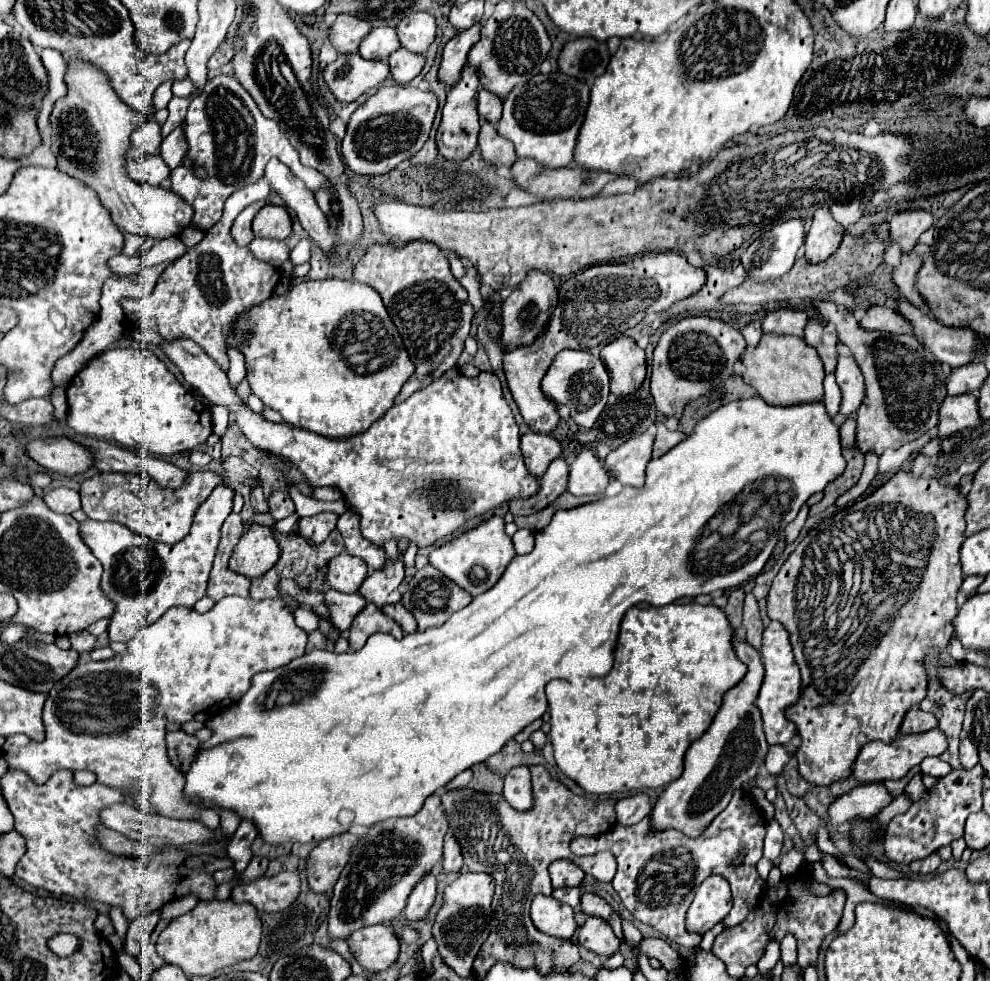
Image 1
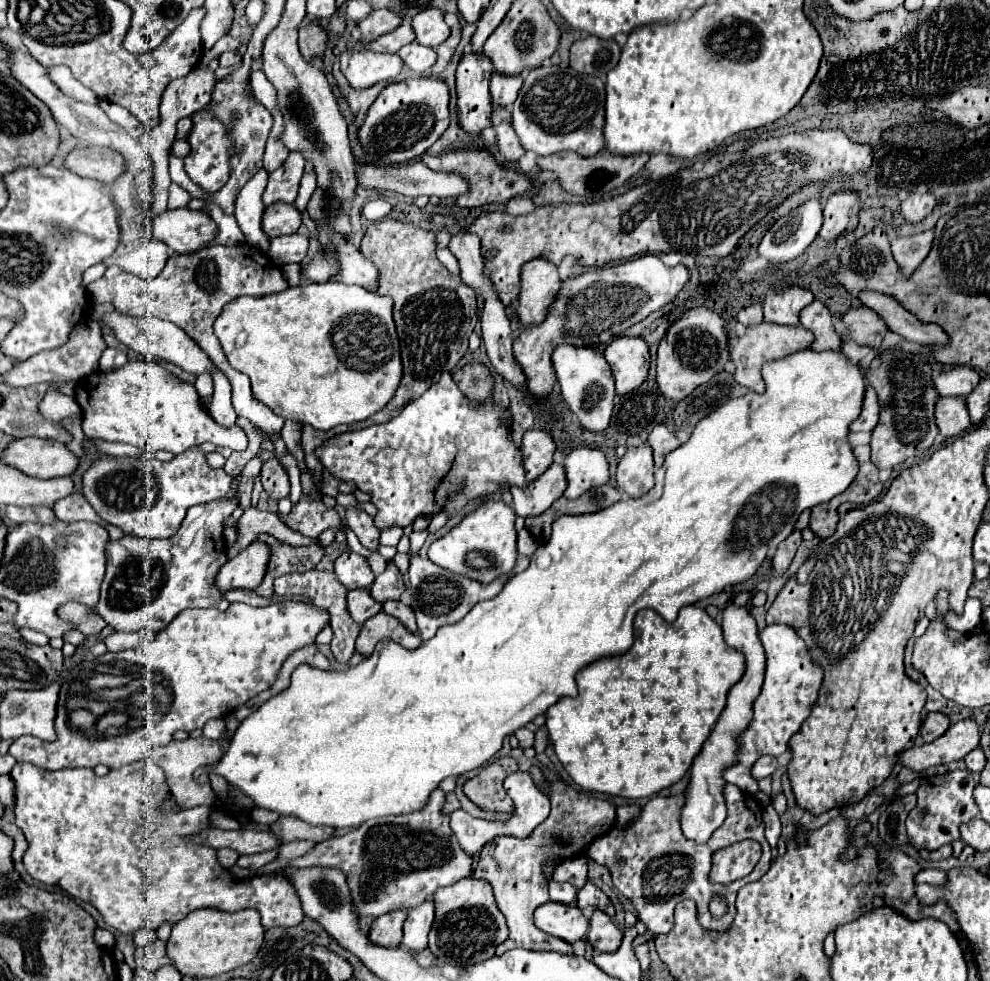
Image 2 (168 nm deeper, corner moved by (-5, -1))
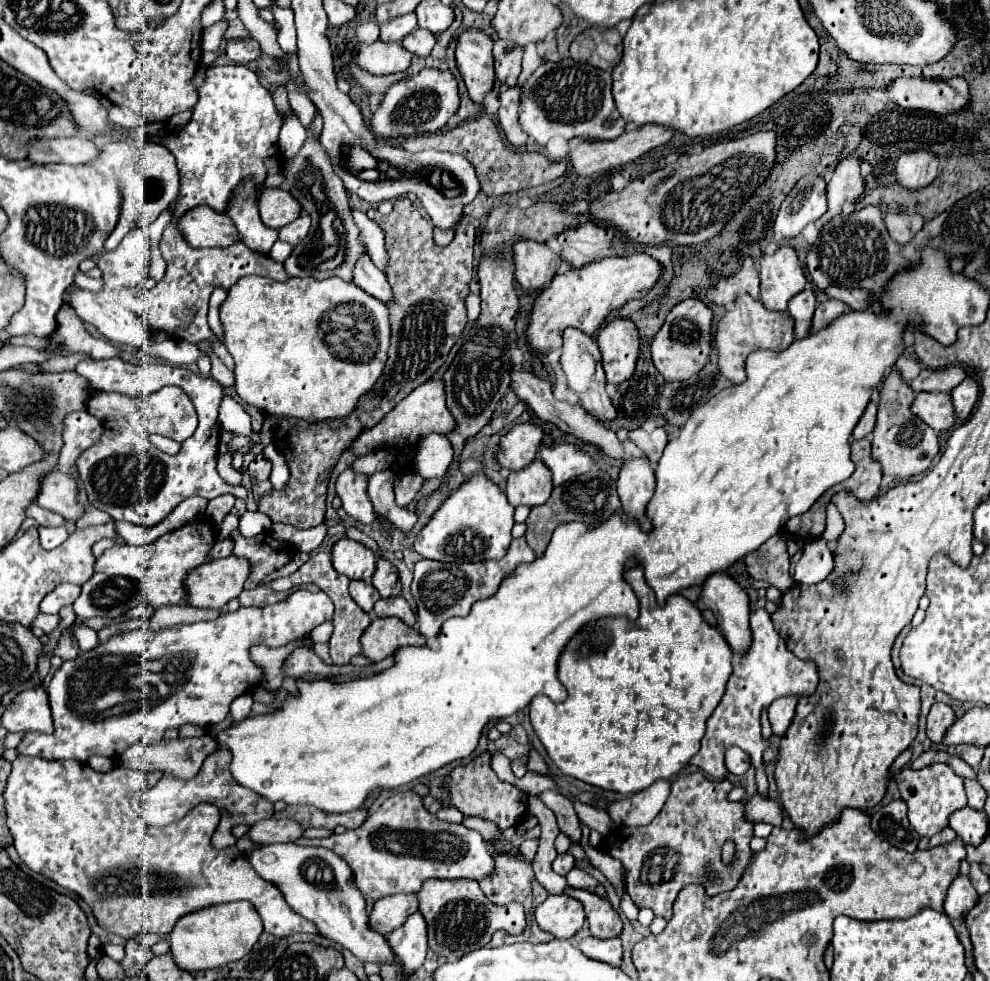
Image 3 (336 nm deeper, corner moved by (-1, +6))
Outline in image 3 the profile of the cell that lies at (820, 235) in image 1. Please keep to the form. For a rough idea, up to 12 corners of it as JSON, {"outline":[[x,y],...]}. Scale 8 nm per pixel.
{"outline":[[841,158],[827,186],[827,212],[815,222],[823,228],[855,202],[863,190],[861,160]]}

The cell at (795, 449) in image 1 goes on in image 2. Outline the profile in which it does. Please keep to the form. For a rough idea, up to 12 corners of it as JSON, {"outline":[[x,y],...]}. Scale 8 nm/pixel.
{"outline":[[843,353],[765,363],[655,487],[561,515],[411,651],[307,663],[231,737],[255,807],[427,805],[843,493]]}

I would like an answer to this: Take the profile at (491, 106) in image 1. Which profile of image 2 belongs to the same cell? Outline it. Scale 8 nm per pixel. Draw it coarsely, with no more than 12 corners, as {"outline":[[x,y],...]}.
{"outline":[[491,77],[491,99],[507,107],[517,99],[523,77]]}

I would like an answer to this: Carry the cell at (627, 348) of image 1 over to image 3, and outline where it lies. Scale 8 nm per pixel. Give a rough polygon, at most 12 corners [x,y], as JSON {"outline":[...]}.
{"outline":[[615,318],[599,330],[607,384],[633,374],[637,326]]}

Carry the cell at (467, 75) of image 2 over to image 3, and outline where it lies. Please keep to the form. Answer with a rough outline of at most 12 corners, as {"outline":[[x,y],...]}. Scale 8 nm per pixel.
{"outline":[[465,30],[455,48],[473,102],[495,84],[493,38]]}

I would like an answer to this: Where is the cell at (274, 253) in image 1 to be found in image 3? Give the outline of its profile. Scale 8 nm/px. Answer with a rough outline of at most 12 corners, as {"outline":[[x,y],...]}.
{"outline":[[303,214],[279,230],[279,240],[297,246],[307,236],[311,216]]}

